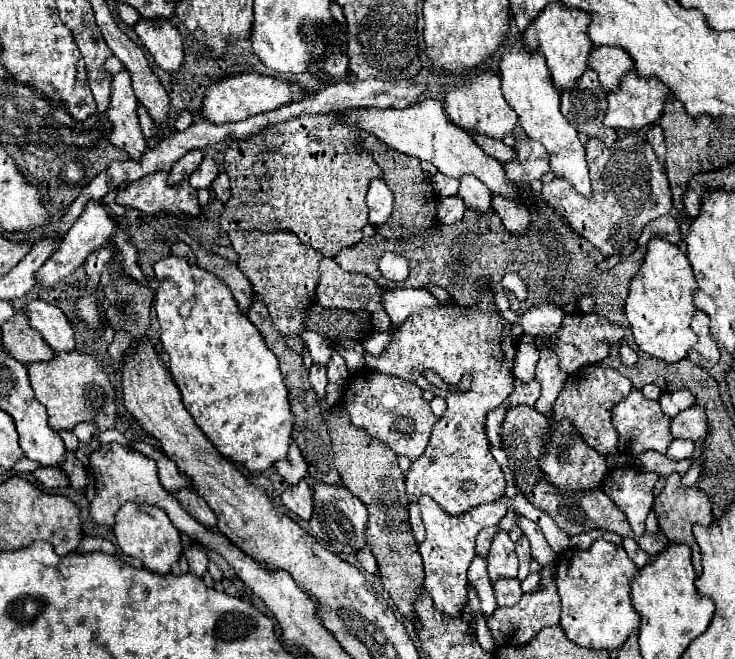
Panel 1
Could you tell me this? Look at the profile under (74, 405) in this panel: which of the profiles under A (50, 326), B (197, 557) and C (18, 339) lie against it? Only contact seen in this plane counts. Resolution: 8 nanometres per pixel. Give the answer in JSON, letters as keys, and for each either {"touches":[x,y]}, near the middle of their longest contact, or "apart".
{"A":{"touches":[65,351]},"B":"apart","C":{"touches":[41,361]}}

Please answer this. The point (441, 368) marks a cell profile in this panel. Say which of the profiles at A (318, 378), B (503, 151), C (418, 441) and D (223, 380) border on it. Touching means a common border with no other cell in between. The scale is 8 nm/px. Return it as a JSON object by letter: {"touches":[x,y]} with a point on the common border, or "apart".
{"A":"apart","B":"apart","C":{"touches":[396,376]},"D":"apart"}

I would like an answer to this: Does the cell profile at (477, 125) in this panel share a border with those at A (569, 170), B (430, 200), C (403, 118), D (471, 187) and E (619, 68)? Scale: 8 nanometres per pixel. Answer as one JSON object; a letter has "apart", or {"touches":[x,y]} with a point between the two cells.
{"A":{"touches":[506,100]},"B":"apart","C":{"touches":[449,118]},"D":"apart","E":"apart"}

